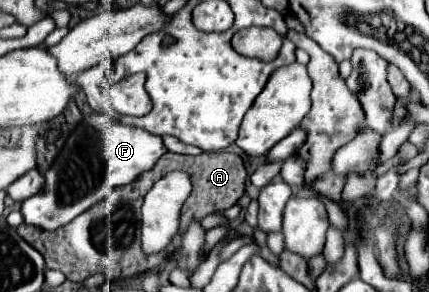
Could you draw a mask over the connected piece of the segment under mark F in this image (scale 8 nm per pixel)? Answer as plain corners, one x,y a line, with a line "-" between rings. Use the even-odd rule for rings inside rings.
93,111
67,137
53,165
43,173
45,187
21,205
25,223
45,231
55,231
71,223
77,215
103,201
111,189
133,183
139,175
153,169
159,157
167,153
161,137
143,129
121,125
101,111

